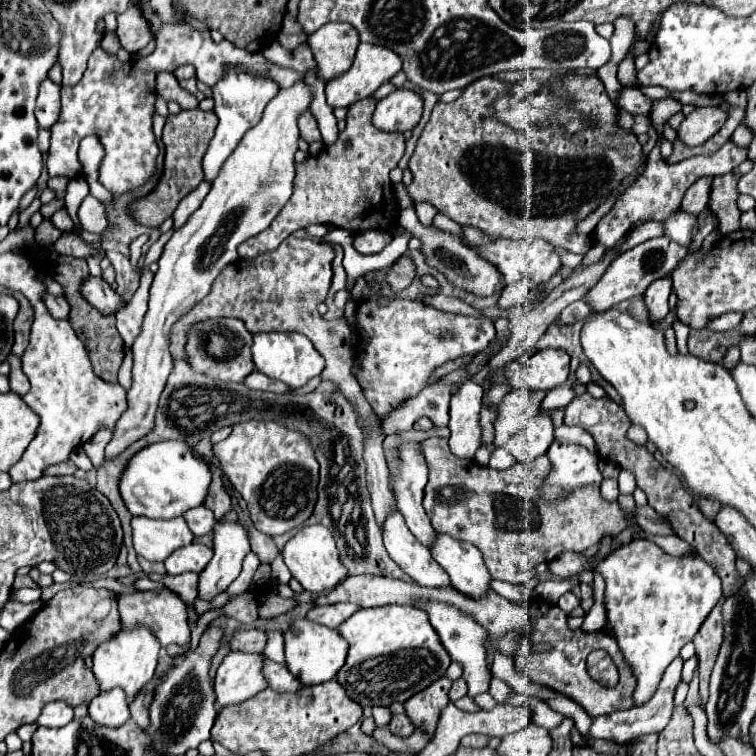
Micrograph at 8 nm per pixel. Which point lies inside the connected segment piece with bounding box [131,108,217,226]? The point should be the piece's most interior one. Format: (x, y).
(186, 136)

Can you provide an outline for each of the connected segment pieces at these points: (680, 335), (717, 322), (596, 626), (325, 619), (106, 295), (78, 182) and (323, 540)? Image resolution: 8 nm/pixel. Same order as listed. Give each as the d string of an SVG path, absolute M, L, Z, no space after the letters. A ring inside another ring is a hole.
M673 322L673 328L675 328L675 334L677 334L677 348L681 354L689 354L689 348L687 348L687 334L689 334L689 328L681 322Z
M727 312L727 314L721 314L721 316L717 316L715 320L709 320L707 328L709 328L709 330L739 328L739 326L741 326L741 320L743 320L743 314L741 314L741 312Z
M595 574L595 584L593 584L593 588L595 588L595 594L593 594L595 604L593 604L593 608L591 608L591 610L587 612L587 616L585 616L585 622L583 622L583 630L585 630L585 632L601 630L601 628L605 626L605 622L607 622L605 604L603 604L605 582L603 582L603 578L601 578L599 574Z
M331 604L331 606L315 606L307 612L307 620L323 624L327 628L337 628L343 620L355 614L359 608L357 604Z
M89 276L89 278L83 282L81 292L83 292L85 300L87 300L93 308L97 308L103 316L117 314L121 308L125 308L123 296L119 296L103 278Z
M83 178L69 180L64 198L67 212L75 223L76 231L82 227L77 212L83 199L89 194L89 187Z
M315 524L315 526L303 526L283 548L281 552L289 572L293 574L293 578L299 580L299 584L309 590L309 592L315 592L315 594L321 594L321 592L327 592L331 588L335 588L345 576L345 566L341 564L339 560L339 552L337 552L337 546L333 542L333 536L327 528L323 528L321 524Z

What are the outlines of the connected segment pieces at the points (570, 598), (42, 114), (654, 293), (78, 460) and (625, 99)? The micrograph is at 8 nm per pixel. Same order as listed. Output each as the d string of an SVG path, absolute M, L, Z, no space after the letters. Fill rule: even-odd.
M567 592L567 594L563 594L563 596L559 598L557 606L559 606L563 612L567 612L567 614L569 614L573 608L577 608L577 606L579 606L579 600L575 598L575 594L573 594L573 592Z
M45 78L39 88L35 116L41 128L51 128L57 122L61 108L61 84L55 84L51 78Z
M659 278L645 290L645 306L653 322L663 320L669 314L669 294L671 294L669 278Z
M79 446L79 448L75 448L71 454L69 454L69 460L77 466L77 468L81 468L81 470L91 470L91 460L89 460L89 456L85 454L85 450Z
M621 88L617 96L617 104L621 110L629 114L649 114L651 110L651 100L637 88Z

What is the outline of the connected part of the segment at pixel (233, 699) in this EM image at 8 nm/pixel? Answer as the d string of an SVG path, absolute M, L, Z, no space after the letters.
M229 652L215 676L215 696L219 706L241 704L267 688L261 674L261 656L247 652Z

